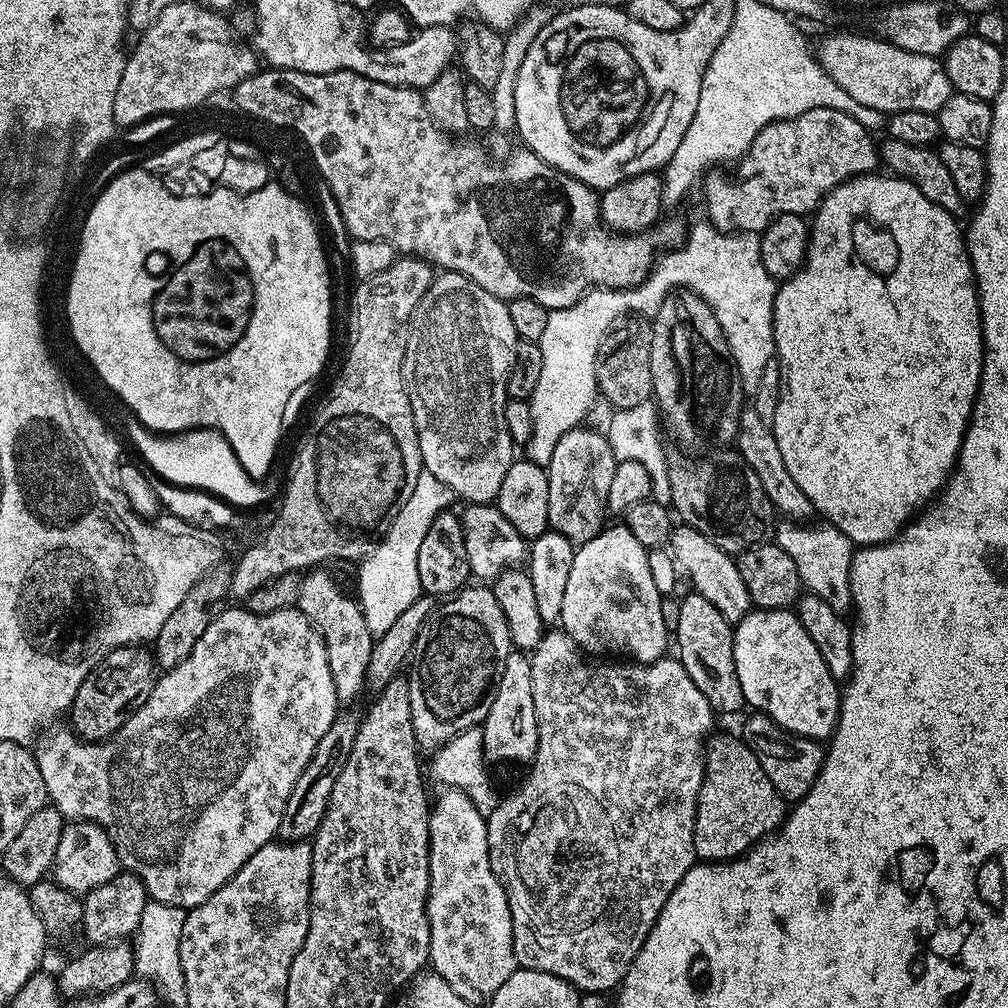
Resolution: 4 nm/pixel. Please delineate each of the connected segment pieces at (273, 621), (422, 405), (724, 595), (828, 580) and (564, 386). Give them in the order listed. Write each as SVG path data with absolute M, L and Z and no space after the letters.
M236 606L240 608L228 608L225 612L217 611L212 617L212 621L206 626L206 634L202 634L202 638L198 638L198 642L194 642L194 650L190 650L190 654L185 660L178 665L177 668L167 669L163 673L164 677L157 679L152 685L150 693L150 702L142 705L134 715L126 723L119 728L115 735L109 737L103 742L82 741L73 735L58 736L50 744L50 748L44 749L37 755L39 769L42 772L43 781L46 782L49 801L53 807L59 811L63 819L70 822L84 822L99 824L100 828L107 834L111 844L115 848L116 856L119 859L120 867L125 873L137 876L141 883L144 884L144 891L155 903L169 904L175 908L183 908L185 910L196 908L202 902L206 902L206 898L210 898L215 894L222 885L230 878L234 878L234 874L238 874L238 870L242 870L242 866L254 854L258 854L258 850L262 850L262 846L273 843L277 839L276 831L282 828L284 824L284 811L288 805L288 799L292 793L292 787L298 782L298 778L306 770L306 766L312 760L312 756L316 752L318 742L328 731L331 730L333 724L337 723L336 708L338 709L338 701L336 691L334 690L334 678L330 674L330 664L326 658L324 650L324 642L320 639L320 633L313 628L312 623L307 620L304 613L299 607L287 608L286 610L274 610L270 614L254 614L248 611L247 607Z
M447 270L441 271L433 279L426 294L418 302L412 315L412 323L408 326L408 341L404 355L404 385L408 387L408 397L414 414L414 426L420 447L420 463L424 470L434 474L438 481L450 489L457 501L464 500L465 505L492 504L502 486L502 478L506 478L506 470L510 470L514 459L514 453L512 453L514 445L510 438L510 430L506 430L506 406L509 402L508 375L510 374L510 366L514 366L517 339L514 322L510 322L510 312L505 301L499 300L494 294L490 294L482 286L478 286L478 282L474 282L468 276L463 276L461 272Z
M676 526L672 530L670 541L670 555L676 562L676 567L681 573L688 575L691 587L706 602L714 602L718 614L735 626L740 623L748 612L753 611L754 605L750 594L746 590L746 582L742 582L739 563L729 553L723 552L699 528L691 526Z
M796 522L780 523L777 523L774 528L774 543L782 550L786 550L790 558L794 558L794 566L798 566L801 585L835 612L847 613L852 608L852 591L848 581L854 551L852 541L831 526L808 528L812 526L801 526Z
M591 293L582 296L570 308L553 309L549 313L545 333L538 342L542 350L541 377L529 400L535 430L524 448L527 459L536 465L549 466L558 438L585 421L598 390L595 371L598 346L608 333L604 322L596 316Z

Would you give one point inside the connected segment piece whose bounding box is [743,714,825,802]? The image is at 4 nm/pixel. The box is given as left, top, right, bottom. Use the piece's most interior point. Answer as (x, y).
(793, 765)

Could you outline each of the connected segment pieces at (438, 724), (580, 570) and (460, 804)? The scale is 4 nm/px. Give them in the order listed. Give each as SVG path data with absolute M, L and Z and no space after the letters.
M472 587L461 588L441 608L433 607L412 649L406 679L417 737L447 742L483 722L508 653L513 651L504 611L491 587Z
M627 526L605 527L590 542L579 545L573 554L559 627L585 649L605 644L629 652L636 662L661 659L670 648L670 627L662 612L660 591L650 574L648 553Z
M444 790L434 800L428 817L428 926L430 950L428 959L435 975L450 982L450 990L469 1006L483 1005L517 970L512 937L512 915L497 869L488 852L488 821L485 813L469 798L467 792Z

